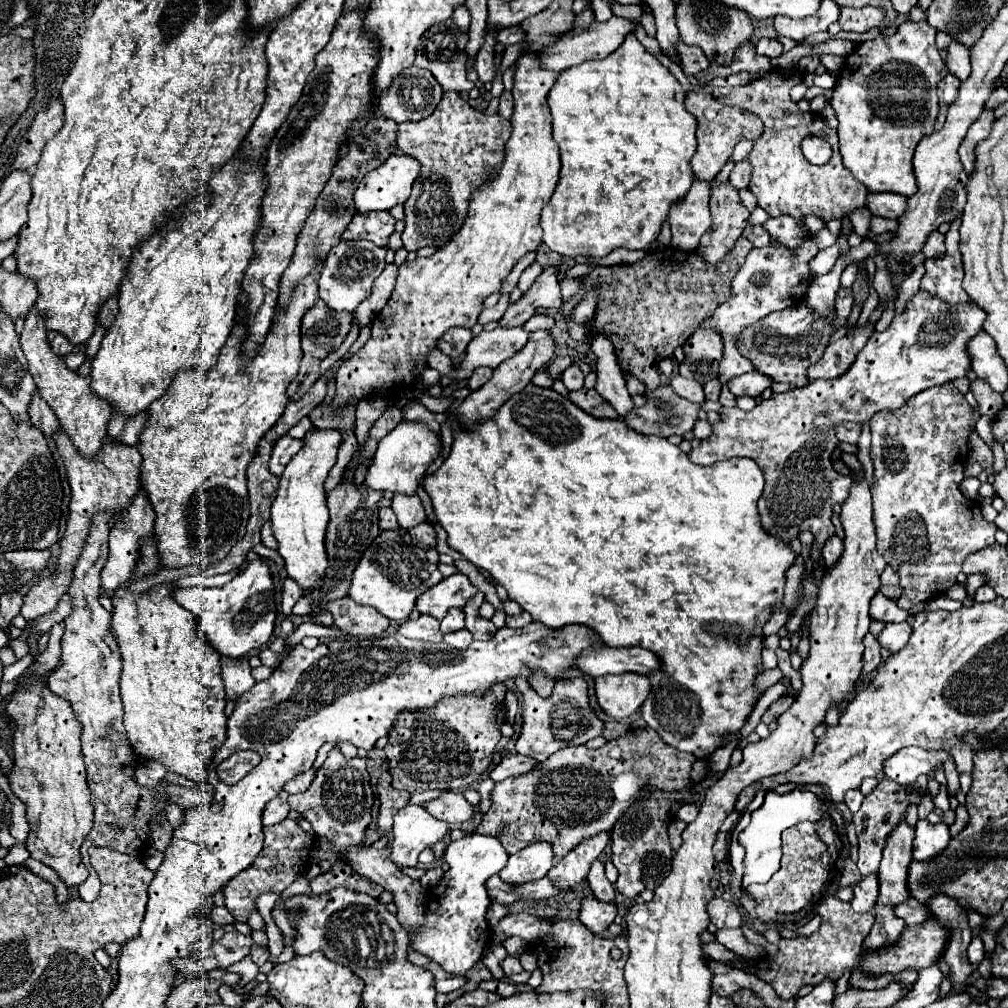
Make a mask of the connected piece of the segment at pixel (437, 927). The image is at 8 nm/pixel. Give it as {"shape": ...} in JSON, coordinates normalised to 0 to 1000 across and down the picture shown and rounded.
{"shape":[[[463,827],[461,831],[447,835],[439,851],[445,857],[445,863],[434,879],[424,883],[422,915],[408,925],[406,933],[412,944],[428,950],[439,958],[439,962],[461,968],[463,962],[477,952],[479,942],[487,935],[485,915],[481,911],[487,893],[481,883],[481,875],[503,857],[503,845],[493,831]]]}

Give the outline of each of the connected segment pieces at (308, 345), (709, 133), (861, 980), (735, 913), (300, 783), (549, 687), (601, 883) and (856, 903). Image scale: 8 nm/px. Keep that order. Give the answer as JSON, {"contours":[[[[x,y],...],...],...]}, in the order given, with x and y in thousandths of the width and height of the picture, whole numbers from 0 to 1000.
{"contours":[[[[318,298],[303,312],[301,315],[301,321],[299,321],[299,345],[301,345],[301,355],[299,355],[299,363],[297,363],[297,369],[295,369],[295,375],[287,381],[287,395],[289,397],[299,397],[307,385],[313,381],[313,377],[318,373],[318,357],[324,355],[330,347],[334,347],[344,329],[346,329],[346,323],[348,323],[348,317],[350,317],[350,312],[348,310],[334,310],[334,308],[328,308],[326,304],[322,304]]],[[[699,85],[695,89],[686,89],[680,99],[682,109],[691,117],[691,151],[686,157],[686,167],[691,179],[703,181],[707,175],[713,173],[713,169],[719,165],[719,161],[725,157],[725,151],[729,143],[737,137],[751,139],[757,133],[757,121],[751,117],[751,113],[741,111],[739,107],[729,107],[729,105],[719,105],[707,97],[707,87]]],[[[850,960],[850,962],[846,962],[846,968],[844,968],[842,976],[844,976],[844,980],[860,980],[860,982],[866,982],[866,980],[876,980],[876,978],[880,978],[884,972],[886,972],[884,966],[866,970],[866,968],[856,966],[856,964]]],[[[707,891],[701,899],[703,911],[711,921],[731,921],[735,919],[735,907],[733,901],[727,895],[721,895],[717,891]]],[[[303,764],[301,768],[295,768],[295,772],[291,772],[287,778],[283,778],[281,784],[285,788],[299,788],[299,786],[303,786],[307,782],[311,772],[313,772],[313,764]]],[[[529,667],[529,669],[525,669],[525,679],[527,679],[527,683],[535,688],[535,690],[539,690],[539,692],[545,692],[545,688],[549,687],[549,681],[551,681],[551,675],[549,673],[545,673],[543,669],[537,669],[537,667]]],[[[594,853],[588,855],[588,859],[582,867],[582,875],[584,875],[584,881],[586,881],[588,889],[592,889],[594,893],[598,893],[598,895],[608,895],[610,893],[610,883],[600,869],[598,855],[594,855]]],[[[862,867],[858,871],[854,871],[854,875],[850,877],[848,883],[848,891],[844,895],[846,903],[856,907],[856,905],[864,905],[868,895],[870,895],[870,883],[872,883],[872,875],[870,875],[870,867]]]]}

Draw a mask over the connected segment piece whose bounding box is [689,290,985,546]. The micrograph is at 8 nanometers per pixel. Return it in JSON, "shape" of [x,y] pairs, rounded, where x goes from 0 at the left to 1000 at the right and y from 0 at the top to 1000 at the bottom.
{"shape":[[[912,288],[898,304],[896,312],[888,312],[886,319],[878,329],[868,329],[860,343],[850,351],[850,357],[846,363],[828,377],[807,377],[803,383],[793,387],[783,387],[779,391],[767,391],[767,395],[757,397],[751,401],[745,409],[733,407],[733,405],[717,405],[713,407],[713,419],[707,421],[707,429],[703,435],[695,438],[693,444],[688,444],[684,454],[688,460],[693,462],[705,462],[713,456],[723,454],[745,454],[751,458],[751,462],[759,470],[759,488],[753,496],[753,510],[757,516],[757,524],[773,534],[775,538],[783,540],[795,526],[805,526],[811,540],[816,542],[820,534],[828,530],[826,518],[824,518],[824,502],[828,498],[836,500],[842,492],[844,476],[840,472],[834,472],[824,462],[824,448],[828,446],[828,419],[860,419],[864,413],[872,407],[890,407],[894,405],[904,393],[908,393],[914,387],[920,387],[922,383],[943,379],[945,375],[953,375],[963,365],[961,351],[957,347],[957,341],[961,335],[971,331],[975,327],[977,310],[961,300],[953,304],[938,304],[934,296],[918,292],[918,288]]]}

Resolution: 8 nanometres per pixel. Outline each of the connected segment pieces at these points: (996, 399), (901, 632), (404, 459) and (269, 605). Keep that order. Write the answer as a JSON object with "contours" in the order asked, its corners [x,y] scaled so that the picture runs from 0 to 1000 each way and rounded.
{"contours":[[[[973,375],[963,377],[961,387],[963,387],[963,391],[965,391],[967,397],[969,397],[969,407],[971,407],[975,413],[985,415],[985,413],[997,403],[993,391],[989,391],[989,389],[987,389],[977,377],[973,377]]],[[[894,617],[894,619],[878,619],[870,635],[880,647],[890,647],[900,639],[902,631],[904,631],[904,621],[900,617]]],[[[398,417],[380,437],[376,437],[376,444],[372,448],[370,462],[364,466],[362,480],[370,486],[412,490],[416,476],[420,474],[422,466],[436,454],[436,448],[438,435],[434,429],[430,429],[422,419]]],[[[251,556],[229,577],[217,583],[180,583],[174,593],[182,603],[188,603],[197,615],[197,621],[205,627],[209,641],[223,651],[237,653],[251,643],[259,643],[267,637],[275,603],[271,595],[271,573],[265,556]]]]}

